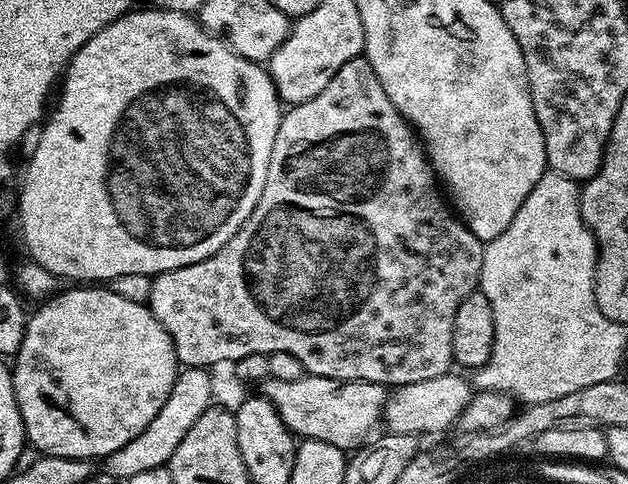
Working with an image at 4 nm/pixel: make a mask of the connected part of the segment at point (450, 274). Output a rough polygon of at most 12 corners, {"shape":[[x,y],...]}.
{"shape":[[361,55],[281,116],[184,367],[453,368],[485,242]]}

